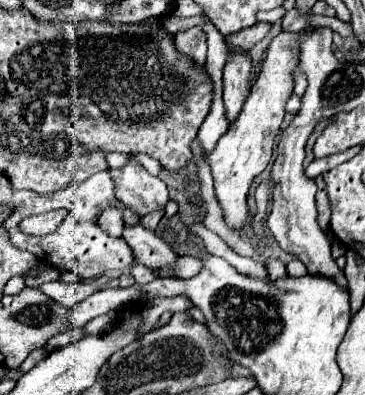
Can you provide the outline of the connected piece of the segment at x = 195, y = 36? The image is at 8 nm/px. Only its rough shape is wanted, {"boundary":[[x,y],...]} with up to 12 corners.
{"boundary":[[200,26],[176,32],[186,56],[206,62],[206,32]]}

